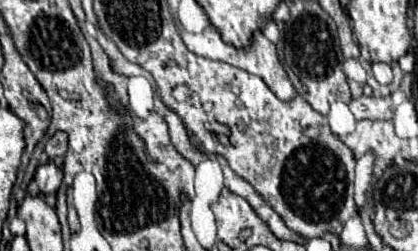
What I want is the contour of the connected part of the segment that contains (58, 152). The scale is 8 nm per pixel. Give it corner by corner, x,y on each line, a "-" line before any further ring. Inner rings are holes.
61,131
55,133
45,145
45,153
49,161
59,161
67,153
67,135
63,135

